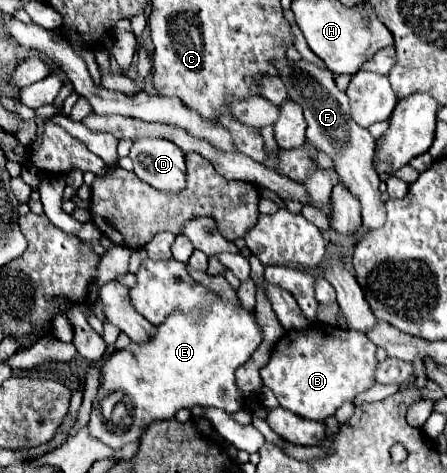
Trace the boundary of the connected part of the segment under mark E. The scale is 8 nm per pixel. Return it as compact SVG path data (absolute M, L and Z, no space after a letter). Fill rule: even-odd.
M223 298L211 306L211 312L203 316L203 320L191 320L183 314L171 314L165 324L161 324L155 336L147 344L131 342L127 348L117 350L101 364L101 394L93 400L91 420L87 424L89 434L111 448L123 448L129 442L141 438L145 428L155 420L173 420L181 408L193 406L223 406L225 412L241 410L241 394L235 384L235 370L249 360L255 352L257 344L261 344L261 330L255 322L255 316L243 310L241 306L231 306ZM107 394L119 394L119 400L113 410L101 408L101 398Z

